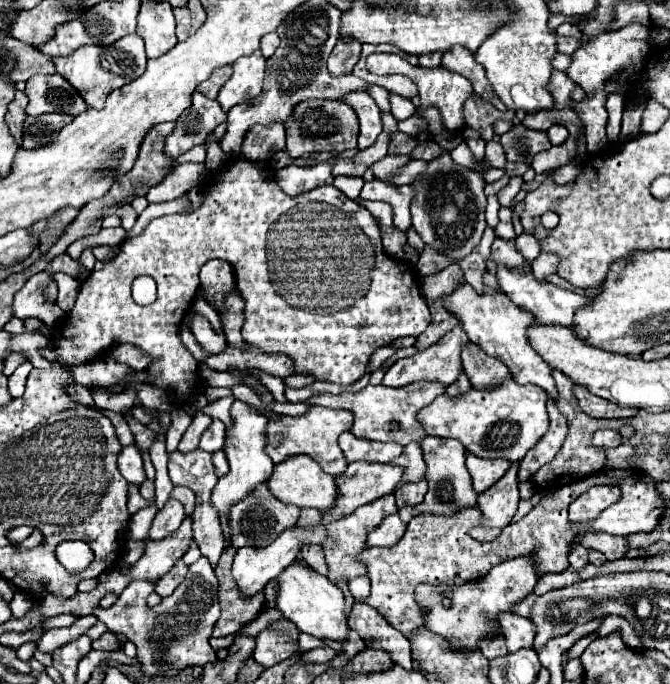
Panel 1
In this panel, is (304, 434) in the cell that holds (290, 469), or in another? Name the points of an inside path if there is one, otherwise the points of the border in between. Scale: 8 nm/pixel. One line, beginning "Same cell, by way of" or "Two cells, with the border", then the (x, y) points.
Two cells, with the border (274, 464), (284, 462), (289, 456), (306, 454), (321, 466), (327, 474), (335, 477)

